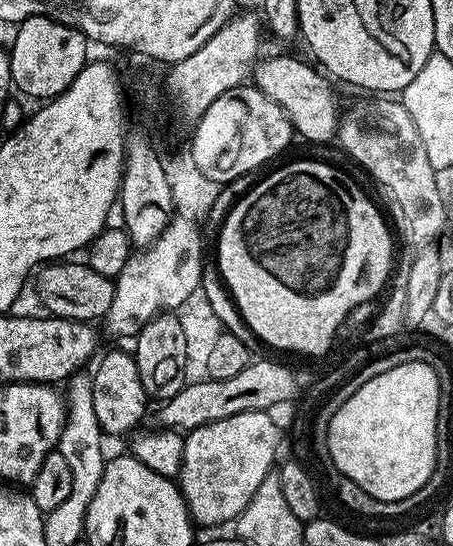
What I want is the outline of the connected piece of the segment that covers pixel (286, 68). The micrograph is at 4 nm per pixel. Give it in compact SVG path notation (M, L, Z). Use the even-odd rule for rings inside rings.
M270 56L267 60L265 57L259 59L252 73L252 80L259 90L268 94L268 98L272 98L272 102L276 102L276 106L284 109L286 117L290 120L290 125L294 127L295 133L299 137L303 136L304 139L311 140L314 144L326 144L329 140L333 141L338 135L340 127L338 96L334 93L333 86L335 87L335 85L332 83L331 77L319 71L313 63L310 64L305 64L304 61L297 60L294 56Z

